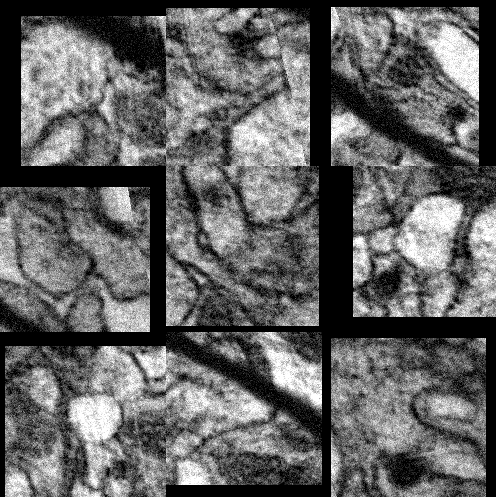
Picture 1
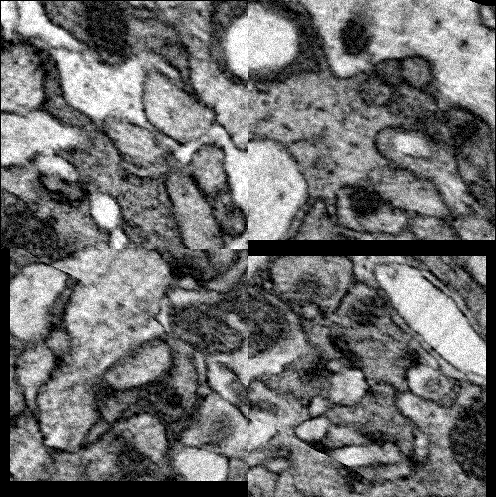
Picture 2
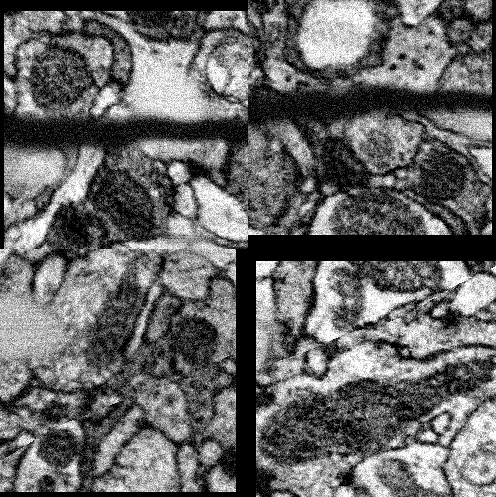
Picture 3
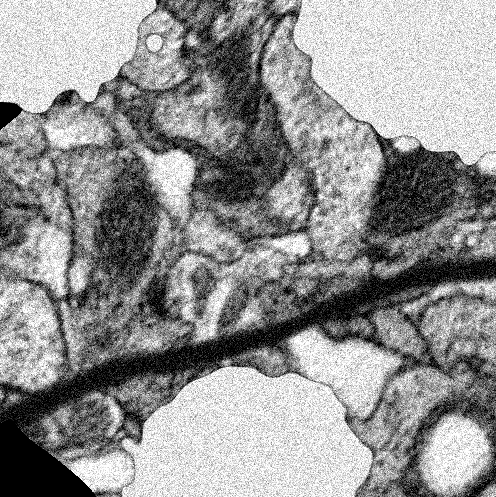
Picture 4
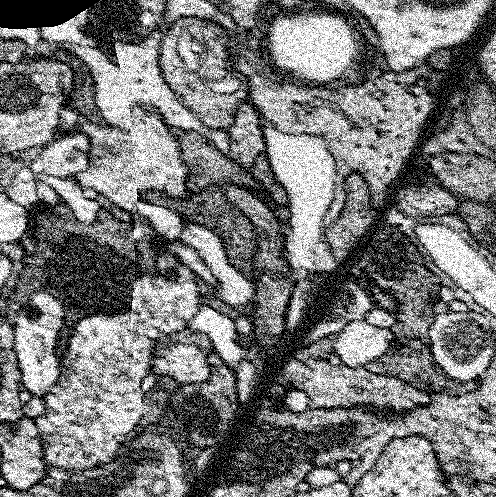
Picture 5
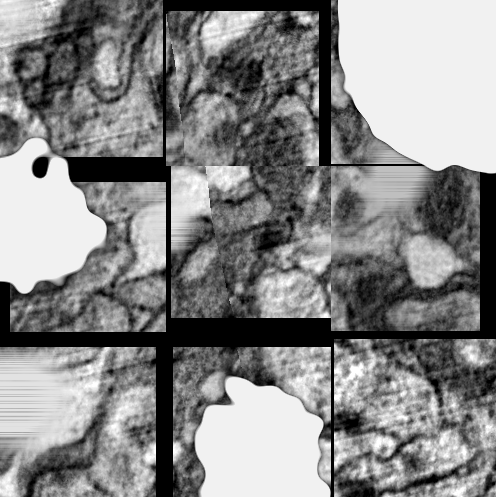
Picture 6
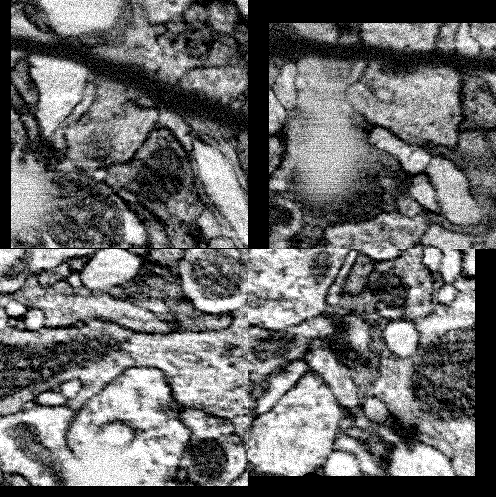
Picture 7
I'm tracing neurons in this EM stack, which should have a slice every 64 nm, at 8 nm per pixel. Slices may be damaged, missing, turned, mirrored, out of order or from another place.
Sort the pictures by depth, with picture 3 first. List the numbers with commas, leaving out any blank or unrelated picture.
3, 7, 5, 4, 6, 1, 2

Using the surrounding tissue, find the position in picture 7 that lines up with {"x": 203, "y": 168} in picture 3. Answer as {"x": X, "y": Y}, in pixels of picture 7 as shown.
{"x": 443, "y": 153}

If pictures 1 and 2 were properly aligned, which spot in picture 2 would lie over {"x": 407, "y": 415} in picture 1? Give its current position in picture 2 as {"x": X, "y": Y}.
{"x": 370, "y": 150}

